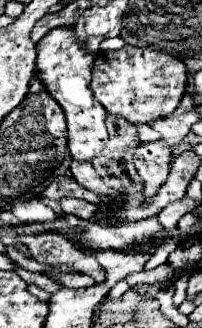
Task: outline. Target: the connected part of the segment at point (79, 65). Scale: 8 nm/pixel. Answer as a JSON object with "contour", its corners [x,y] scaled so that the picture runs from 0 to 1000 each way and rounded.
{"contour":[[[332,79],[262,85],[183,134],[183,226],[233,262],[243,287],[302,317],[332,354],[332,445],[342,445],[361,488],[381,494],[490,476],[490,463],[530,439],[530,390],[520,390],[530,341],[441,268],[460,183],[470,177],[450,165],[401,152],[391,116]]]}

